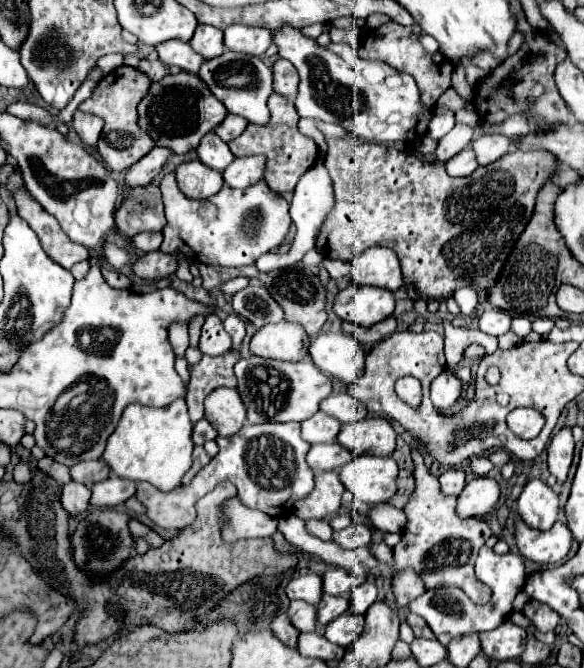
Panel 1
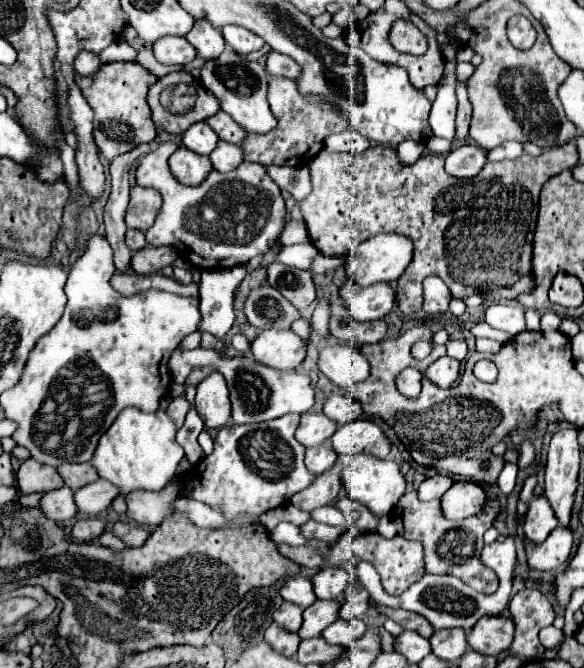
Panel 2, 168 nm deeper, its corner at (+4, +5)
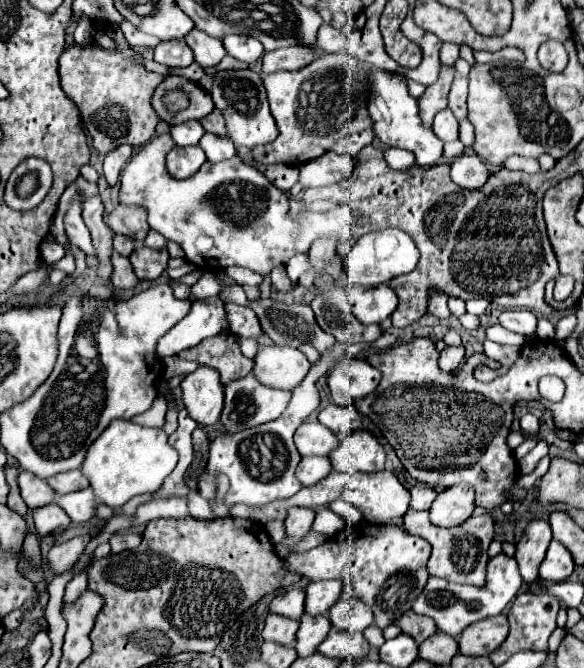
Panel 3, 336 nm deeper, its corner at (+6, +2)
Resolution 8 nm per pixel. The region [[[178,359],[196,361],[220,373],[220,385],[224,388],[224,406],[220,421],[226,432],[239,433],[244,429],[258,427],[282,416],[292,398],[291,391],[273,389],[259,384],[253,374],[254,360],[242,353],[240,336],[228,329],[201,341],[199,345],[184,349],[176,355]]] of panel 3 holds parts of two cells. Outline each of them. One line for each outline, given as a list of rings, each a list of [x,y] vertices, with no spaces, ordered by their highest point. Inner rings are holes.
[[[228,329],[201,341],[199,345],[184,349],[176,355],[178,359],[196,361],[220,373],[220,385],[226,388],[232,381],[251,374],[254,360],[242,353],[240,336]]]
[[[249,374],[239,380],[232,381],[231,384],[224,388],[224,406],[220,421],[226,432],[231,434],[239,433],[244,429],[258,427],[282,416],[292,396],[291,391],[273,389],[259,384],[256,377],[253,374]]]

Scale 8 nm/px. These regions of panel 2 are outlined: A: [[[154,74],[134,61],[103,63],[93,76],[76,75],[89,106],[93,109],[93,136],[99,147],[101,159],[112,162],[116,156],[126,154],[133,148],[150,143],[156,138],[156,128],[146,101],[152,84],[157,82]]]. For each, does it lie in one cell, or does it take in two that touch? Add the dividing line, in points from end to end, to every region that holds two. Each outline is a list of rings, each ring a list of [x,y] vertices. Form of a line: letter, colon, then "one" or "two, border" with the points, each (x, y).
A: one

